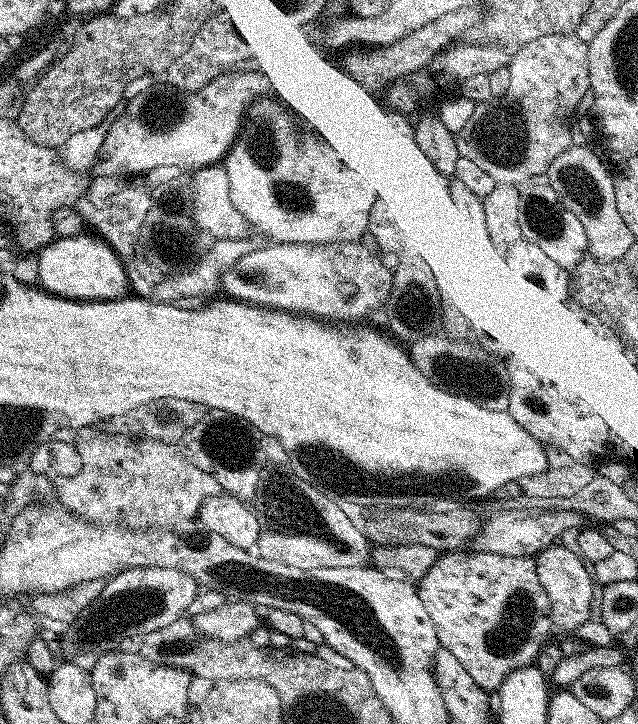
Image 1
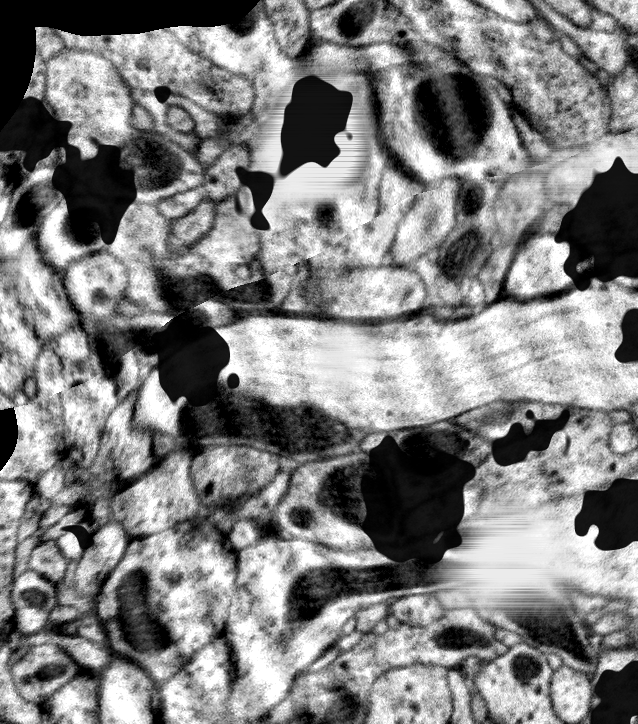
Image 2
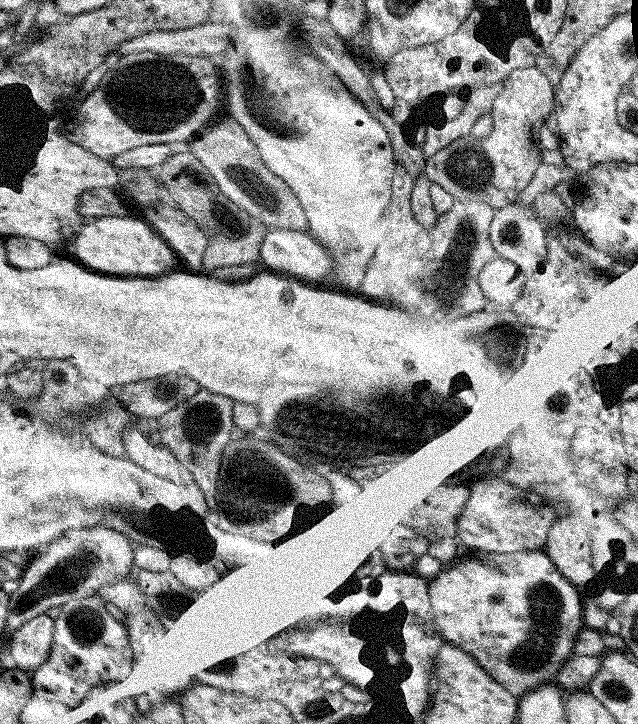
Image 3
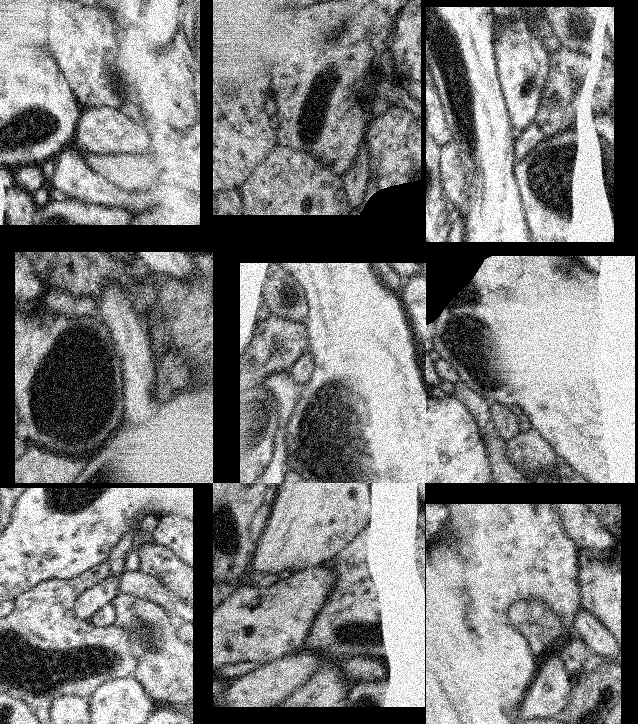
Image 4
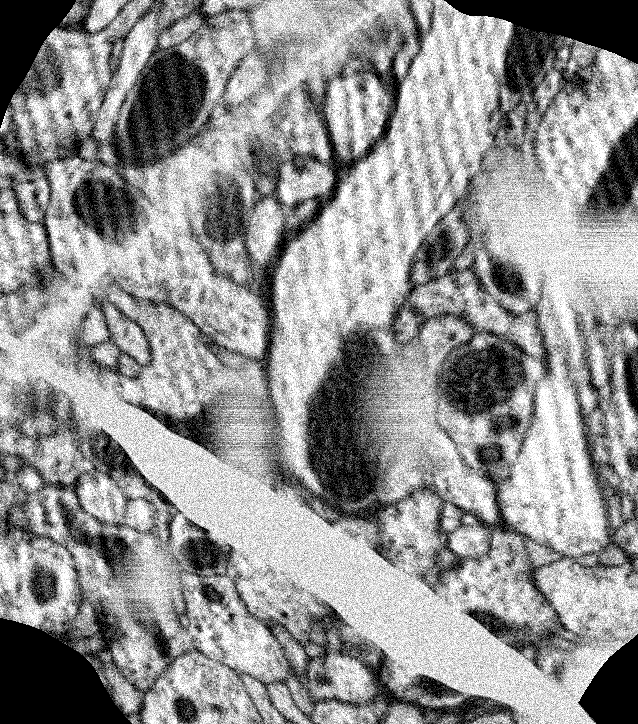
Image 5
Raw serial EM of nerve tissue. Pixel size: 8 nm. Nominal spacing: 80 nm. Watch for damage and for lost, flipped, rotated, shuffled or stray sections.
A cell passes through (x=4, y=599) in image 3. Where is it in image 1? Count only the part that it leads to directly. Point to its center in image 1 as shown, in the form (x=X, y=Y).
(x=22, y=693)

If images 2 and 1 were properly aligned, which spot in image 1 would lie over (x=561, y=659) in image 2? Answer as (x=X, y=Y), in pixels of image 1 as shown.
(x=74, y=662)

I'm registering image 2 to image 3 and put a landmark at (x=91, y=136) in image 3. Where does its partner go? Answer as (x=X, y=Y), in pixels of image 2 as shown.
(x=517, y=162)

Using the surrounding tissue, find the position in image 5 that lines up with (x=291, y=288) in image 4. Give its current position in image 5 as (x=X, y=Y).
(x=437, y=240)

